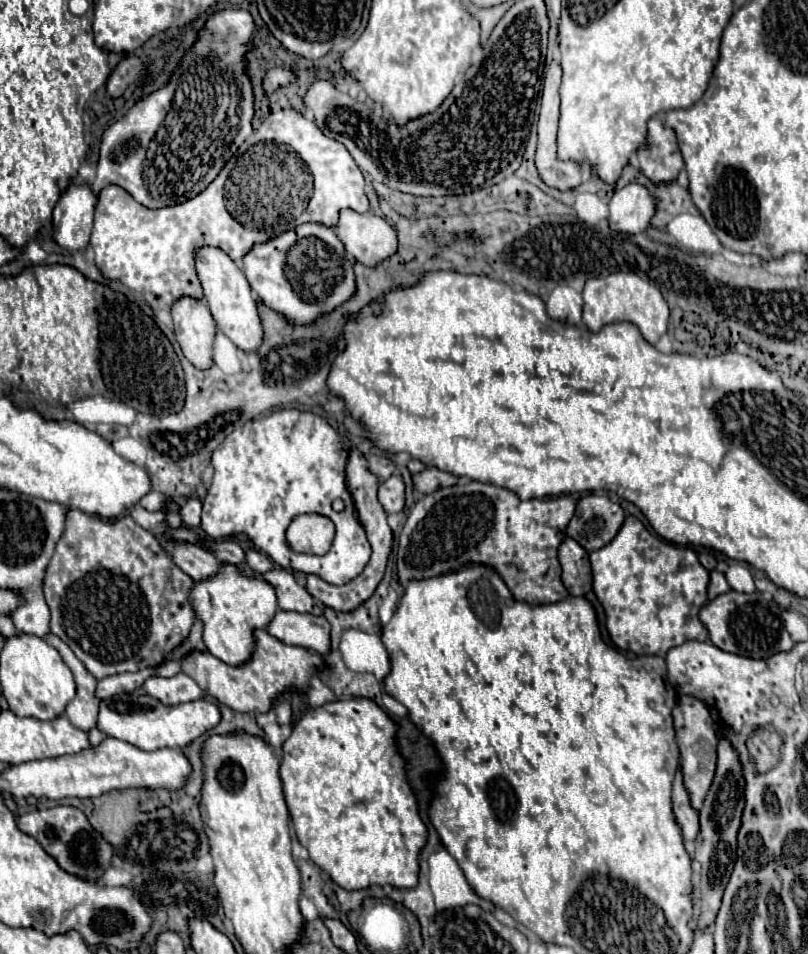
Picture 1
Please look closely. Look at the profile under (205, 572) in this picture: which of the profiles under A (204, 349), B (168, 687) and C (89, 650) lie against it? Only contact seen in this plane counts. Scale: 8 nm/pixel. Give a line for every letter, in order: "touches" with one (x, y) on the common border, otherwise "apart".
A: apart
B: apart
C: touches (177, 564)

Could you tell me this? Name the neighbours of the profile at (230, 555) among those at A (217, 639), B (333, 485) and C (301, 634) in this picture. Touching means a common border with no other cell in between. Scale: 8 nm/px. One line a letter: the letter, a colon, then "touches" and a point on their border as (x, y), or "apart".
A: touches (230, 564)
B: touches (213, 538)
C: apart

